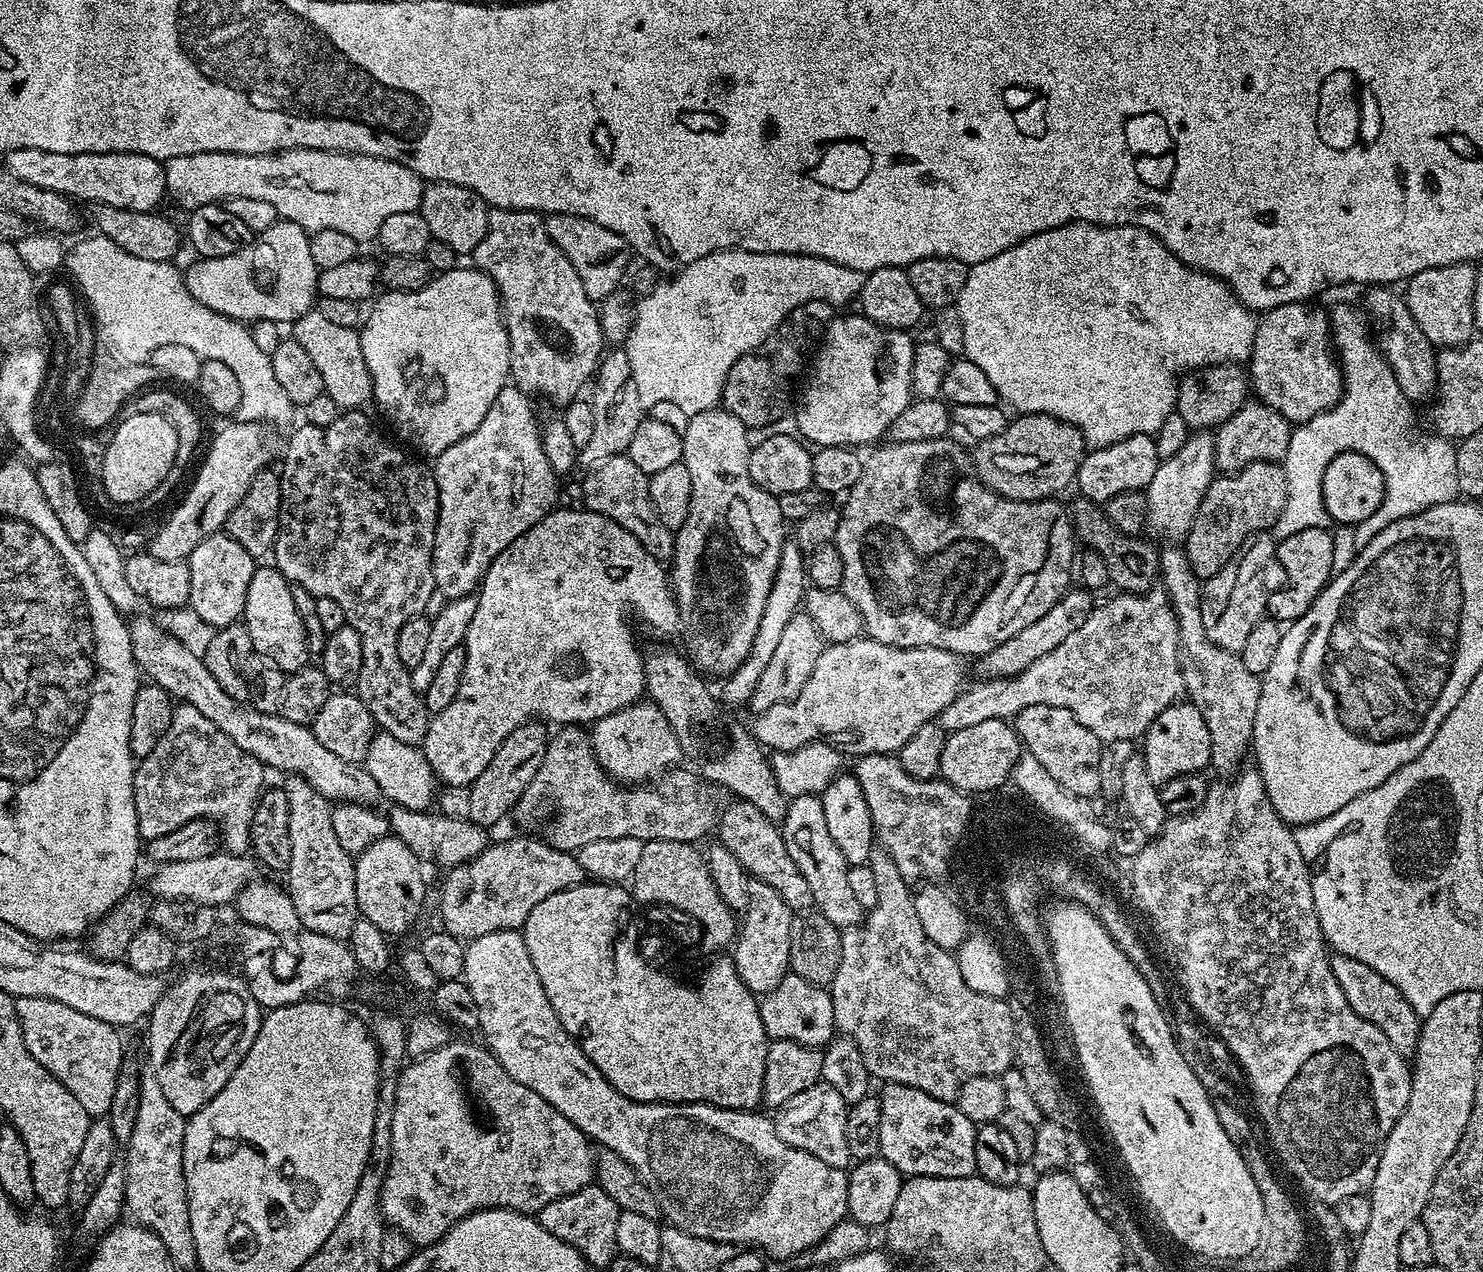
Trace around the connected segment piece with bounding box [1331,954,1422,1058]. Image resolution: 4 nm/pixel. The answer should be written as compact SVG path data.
M1333 955L1331 962L1334 978L1338 978L1338 986L1342 986L1346 1002L1350 1002L1350 1006L1363 1020L1378 1026L1378 1030L1382 1030L1382 1034L1390 1038L1390 1046L1394 1046L1394 1050L1400 1052L1401 1056L1411 1057L1416 1051L1416 1043L1420 1037L1422 1017L1412 1009L1410 1002L1406 1002L1402 990L1398 990L1394 982L1382 978L1378 970L1370 970L1370 966L1349 956Z

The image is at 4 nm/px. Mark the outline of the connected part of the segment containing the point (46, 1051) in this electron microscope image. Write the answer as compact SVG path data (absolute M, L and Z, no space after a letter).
M18 996L15 997L15 1001L26 1050L30 1050L32 1057L46 1071L54 1074L54 1078L58 1078L58 1082L62 1082L62 1086L66 1086L66 1090L70 1090L70 1094L74 1094L74 1098L78 1098L78 1102L82 1102L82 1110L86 1110L89 1117L107 1117L110 1102L114 1098L114 1088L118 1086L118 1070L126 1058L118 1028L50 998Z

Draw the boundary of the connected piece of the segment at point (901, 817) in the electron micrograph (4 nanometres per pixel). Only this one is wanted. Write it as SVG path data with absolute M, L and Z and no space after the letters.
M892 754L861 756L855 762L854 775L872 811L872 828L879 847L894 858L894 866L898 866L905 880L943 881L944 866L957 855L961 829L965 829L968 817L968 804L961 799L961 792L939 778L919 780L906 774L899 759Z

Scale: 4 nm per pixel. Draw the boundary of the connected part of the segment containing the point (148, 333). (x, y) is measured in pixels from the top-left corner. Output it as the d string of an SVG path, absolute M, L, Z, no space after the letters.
M91 234L85 240L80 240L76 245L69 247L66 252L66 271L73 276L75 287L79 295L88 299L92 307L92 316L96 319L96 332L105 344L107 351L122 364L145 364L158 346L167 344L181 344L190 346L194 354L200 356L201 361L213 360L226 362L230 370L234 370L238 383L242 385L242 402L239 415L248 422L267 422L269 425L280 424L291 412L294 405L290 398L286 398L286 390L278 383L274 375L271 355L252 337L252 332L247 323L232 320L229 316L218 314L202 302L198 302L184 285L181 269L176 269L175 263L166 260L151 260L150 258L136 258L128 254L110 238L99 234Z

